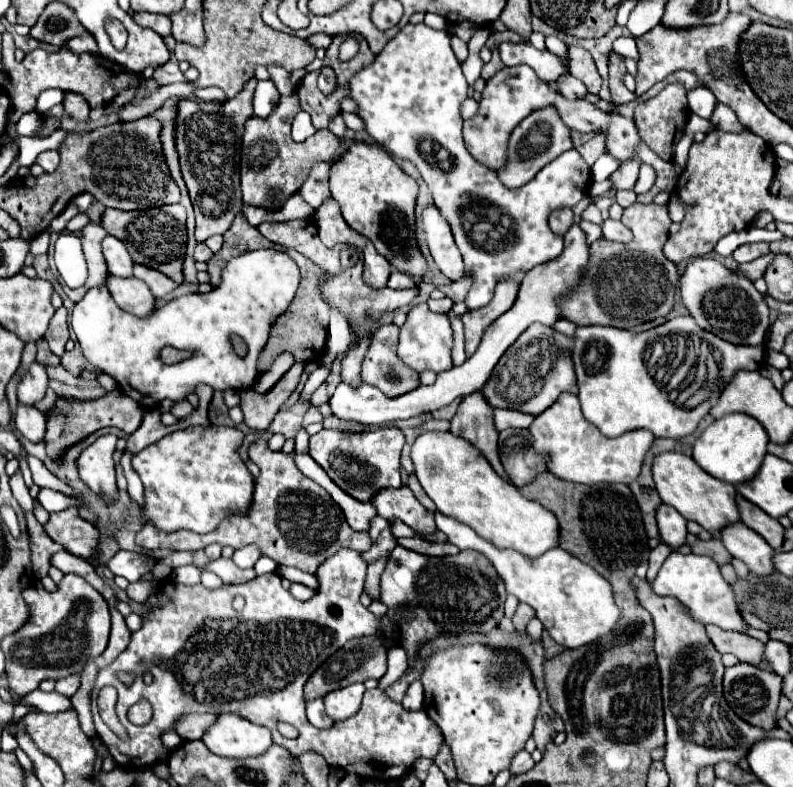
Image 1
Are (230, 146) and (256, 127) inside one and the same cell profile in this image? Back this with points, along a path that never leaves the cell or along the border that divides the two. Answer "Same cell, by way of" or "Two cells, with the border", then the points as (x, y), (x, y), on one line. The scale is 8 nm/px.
Two cells, with the border (254, 115), (247, 120), (242, 137), (240, 187), (243, 202), (258, 207)

